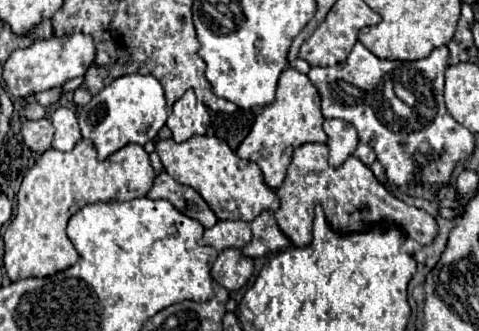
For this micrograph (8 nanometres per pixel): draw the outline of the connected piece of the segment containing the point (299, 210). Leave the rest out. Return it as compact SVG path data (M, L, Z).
M306 143L298 146L292 154L288 166L288 178L276 190L280 196L280 208L274 214L280 230L292 240L294 246L304 246L304 238L312 236L314 220L314 202L324 206L330 226L338 232L358 232L374 222L396 222L404 228L406 236L416 240L420 246L430 246L438 236L438 222L426 210L408 206L402 200L394 198L364 166L358 158L348 156L340 168L328 166L328 146L320 143Z

